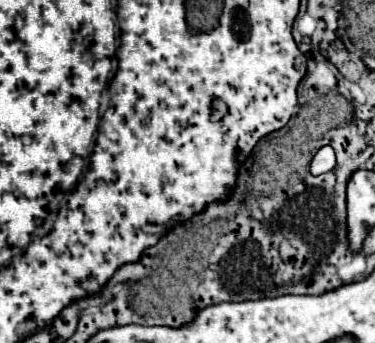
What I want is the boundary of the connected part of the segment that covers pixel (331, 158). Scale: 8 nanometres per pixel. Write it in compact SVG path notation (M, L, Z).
M327 145L318 150L310 163L310 172L317 176L332 171L336 166L336 157L331 146Z

